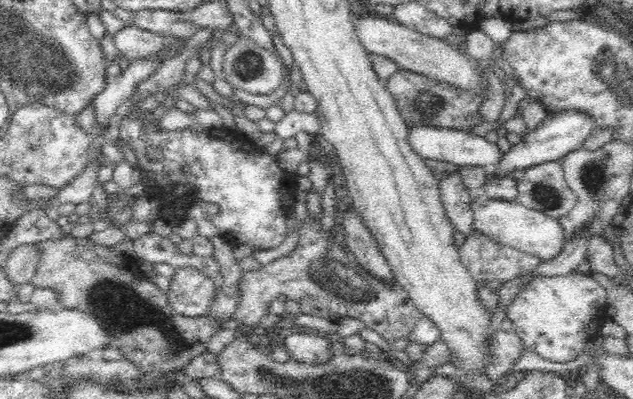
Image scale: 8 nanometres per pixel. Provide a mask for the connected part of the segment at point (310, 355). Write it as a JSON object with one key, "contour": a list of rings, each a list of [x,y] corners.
{"contour":[[[295,330],[284,338],[283,346],[292,361],[312,365],[312,363],[328,363],[334,357],[337,352],[333,353],[330,348],[332,341],[328,336]]]}

